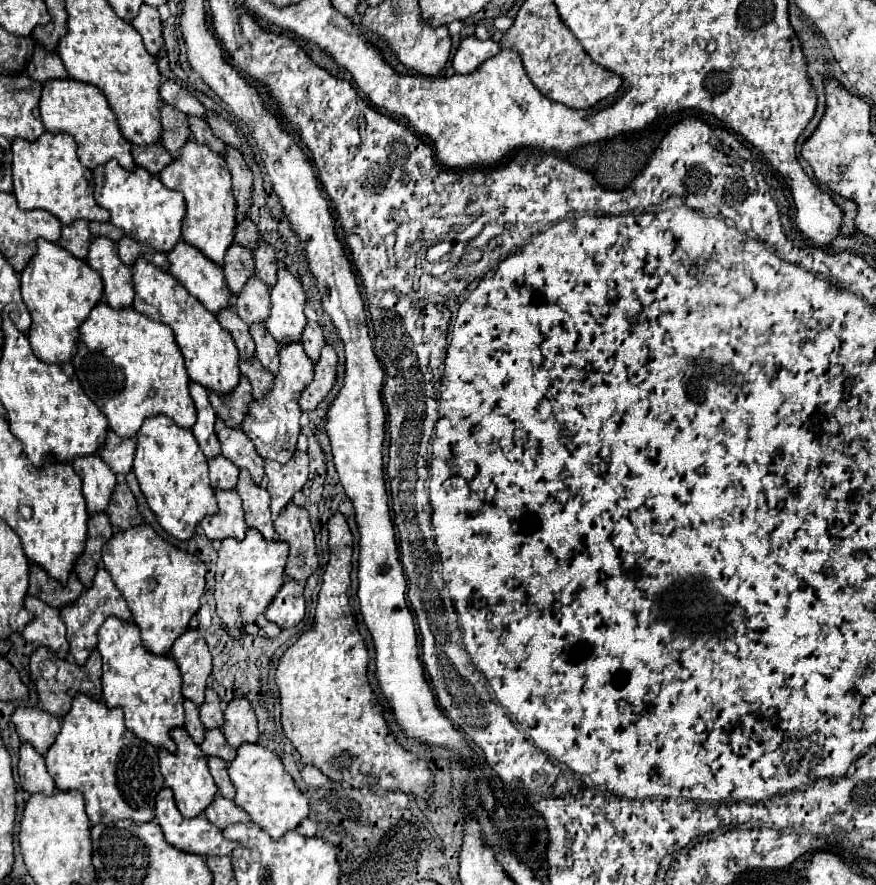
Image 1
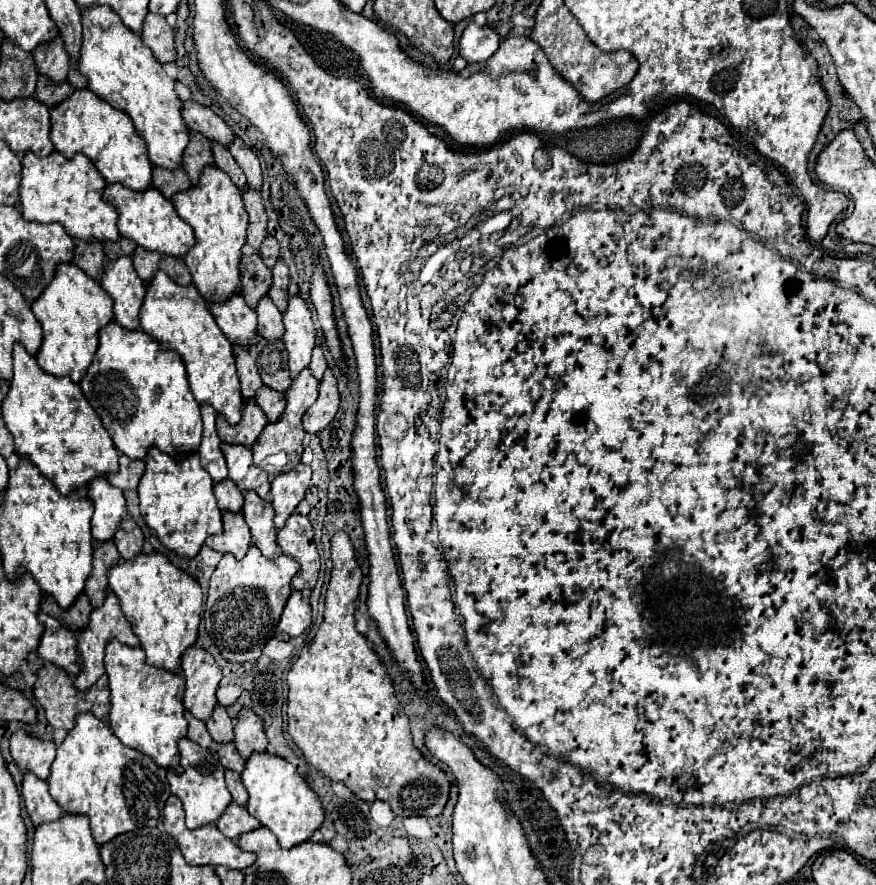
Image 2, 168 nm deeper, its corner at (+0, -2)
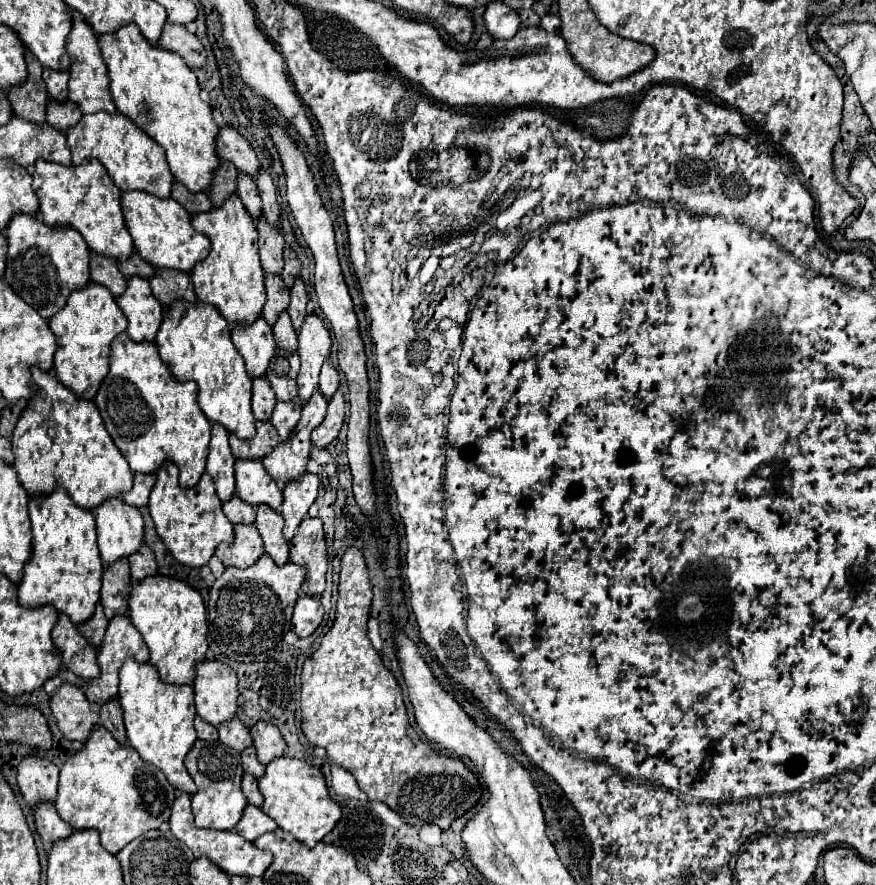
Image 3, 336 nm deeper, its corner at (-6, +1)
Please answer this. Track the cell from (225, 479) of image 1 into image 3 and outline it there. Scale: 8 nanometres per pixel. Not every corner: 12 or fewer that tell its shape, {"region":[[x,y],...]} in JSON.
{"region":[[233,495],[223,503],[231,523],[253,523],[255,507]]}

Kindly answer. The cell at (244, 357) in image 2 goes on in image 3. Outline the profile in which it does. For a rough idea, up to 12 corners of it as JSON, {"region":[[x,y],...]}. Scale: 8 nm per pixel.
{"region":[[265,377],[253,379],[253,415],[269,421],[275,391]]}

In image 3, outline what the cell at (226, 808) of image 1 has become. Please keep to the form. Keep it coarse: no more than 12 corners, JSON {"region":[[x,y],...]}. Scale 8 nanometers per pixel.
{"region":[[247,805],[233,831],[255,841],[277,825],[259,807]]}

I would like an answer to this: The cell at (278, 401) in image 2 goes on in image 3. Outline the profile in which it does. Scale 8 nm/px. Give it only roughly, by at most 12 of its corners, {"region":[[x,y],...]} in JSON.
{"region":[[277,401],[271,423],[287,439],[301,417],[301,405]]}

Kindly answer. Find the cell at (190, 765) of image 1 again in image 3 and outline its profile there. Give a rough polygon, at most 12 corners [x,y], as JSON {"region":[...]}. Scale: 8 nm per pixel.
{"region":[[197,739],[185,767],[195,825],[233,829],[247,799],[239,753]]}

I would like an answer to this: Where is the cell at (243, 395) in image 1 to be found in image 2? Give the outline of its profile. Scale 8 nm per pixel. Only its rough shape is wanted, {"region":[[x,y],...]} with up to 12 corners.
{"region":[[255,400],[243,406],[243,420],[231,426],[217,416],[221,442],[247,448],[267,418]]}

